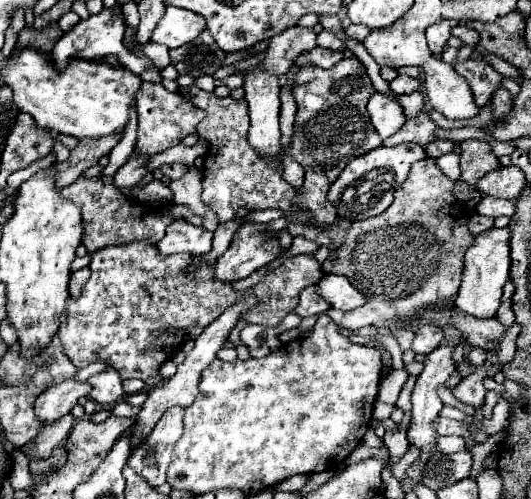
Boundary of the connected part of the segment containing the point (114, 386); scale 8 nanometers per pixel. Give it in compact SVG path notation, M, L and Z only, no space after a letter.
M108 367L102 373L96 373L88 379L88 383L92 385L90 391L90 399L100 403L100 405L112 405L118 403L124 397L124 389L122 389L122 379L118 375L116 369Z

